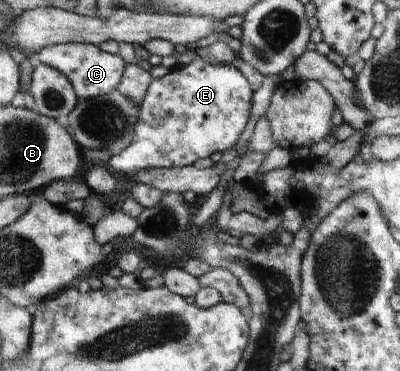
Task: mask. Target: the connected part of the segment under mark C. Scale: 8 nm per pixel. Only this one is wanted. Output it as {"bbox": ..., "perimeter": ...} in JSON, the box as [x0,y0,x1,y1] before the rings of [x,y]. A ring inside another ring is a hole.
{"bbox":[36,43,128,101],"perimeter":[[[64,43],[43,49],[37,55],[36,62],[60,68],[72,80],[82,101],[116,92],[124,80],[126,66],[128,66],[121,55],[109,54],[102,46],[91,43]]]}

